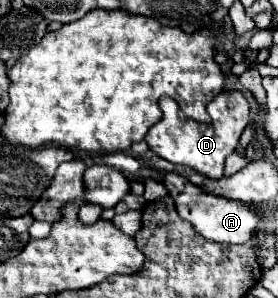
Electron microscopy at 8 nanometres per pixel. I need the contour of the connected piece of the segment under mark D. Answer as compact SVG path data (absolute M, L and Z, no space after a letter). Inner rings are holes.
M224 91L216 95L208 107L208 113L212 115L210 125L202 125L192 119L182 119L180 107L172 97L162 97L160 107L162 107L164 117L154 127L150 127L146 135L148 147L158 157L170 163L186 165L208 179L220 179L224 175L224 159L230 153L234 153L242 131L250 123L250 105L244 99L244 95L240 91Z

